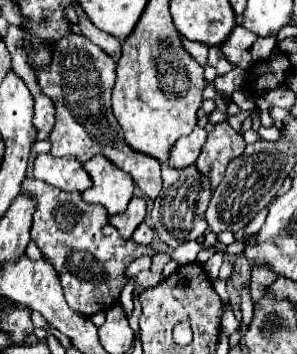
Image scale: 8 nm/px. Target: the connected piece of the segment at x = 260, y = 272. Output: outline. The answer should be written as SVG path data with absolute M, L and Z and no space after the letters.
M252 267L252 283L250 283L252 299L258 301L262 295L262 289L268 287L274 279L276 279L276 275L274 275L274 271L270 271L270 267Z

